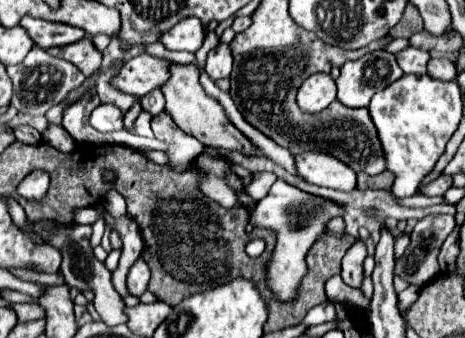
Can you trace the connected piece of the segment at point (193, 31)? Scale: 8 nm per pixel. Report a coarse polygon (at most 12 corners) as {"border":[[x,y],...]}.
{"border":[[197,18],[173,26],[161,44],[167,50],[197,52],[203,28]]}

